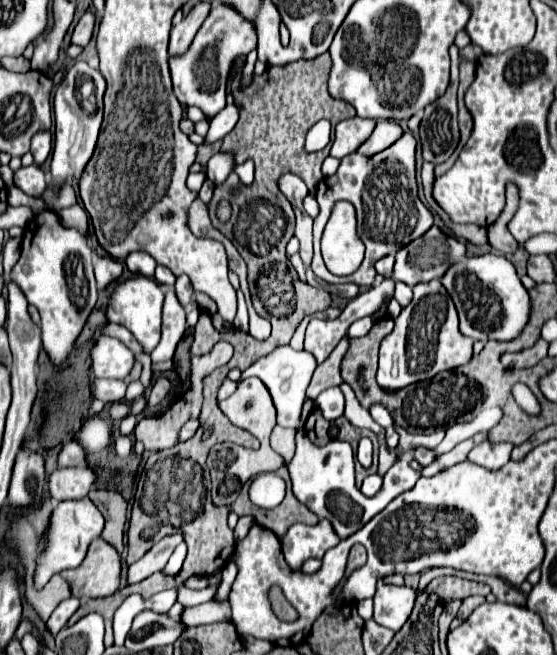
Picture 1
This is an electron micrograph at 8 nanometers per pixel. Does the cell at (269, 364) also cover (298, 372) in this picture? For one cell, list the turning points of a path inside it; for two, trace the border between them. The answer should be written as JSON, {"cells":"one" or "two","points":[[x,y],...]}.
{"cells":"one","points":[[286,361]]}

